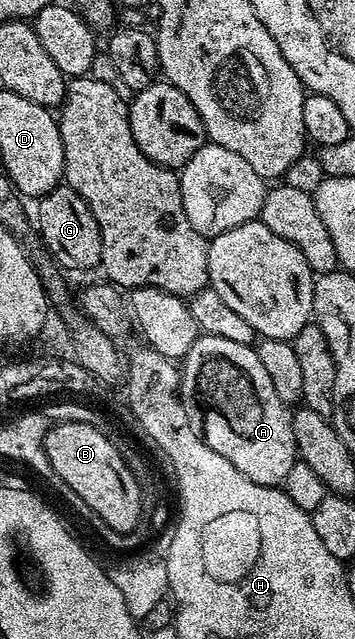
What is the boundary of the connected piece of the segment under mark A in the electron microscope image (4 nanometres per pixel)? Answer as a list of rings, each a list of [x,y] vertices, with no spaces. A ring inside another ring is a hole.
[[[201,334],[182,359],[180,399],[204,443],[214,448],[218,456],[226,456],[226,460],[230,460],[230,464],[234,464],[242,476],[263,486],[280,486],[283,483],[284,477],[298,460],[292,427],[293,411],[289,403],[283,402],[278,392],[274,392],[274,383],[270,381],[270,375],[252,346],[225,340],[222,336]]]

